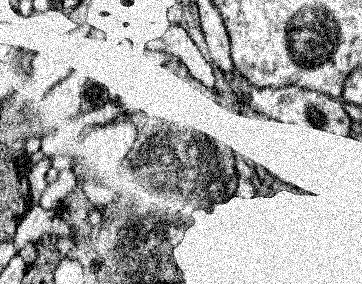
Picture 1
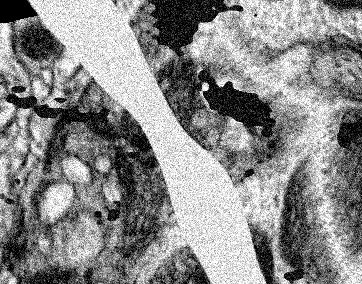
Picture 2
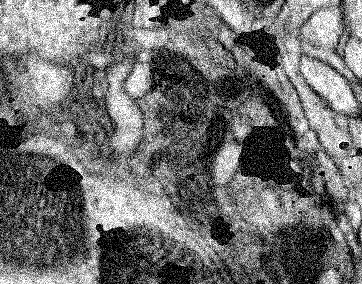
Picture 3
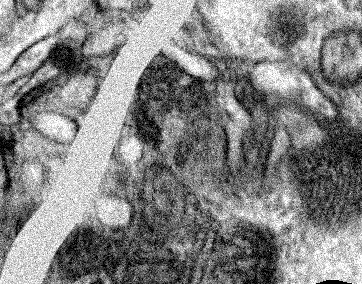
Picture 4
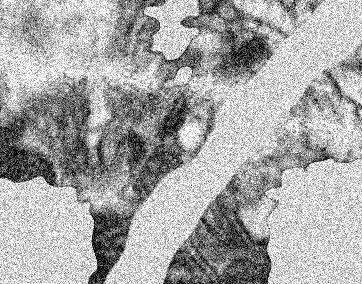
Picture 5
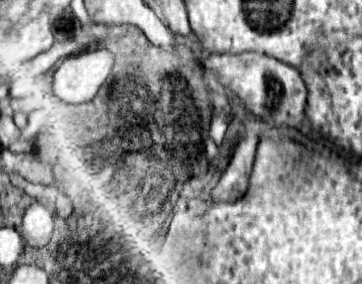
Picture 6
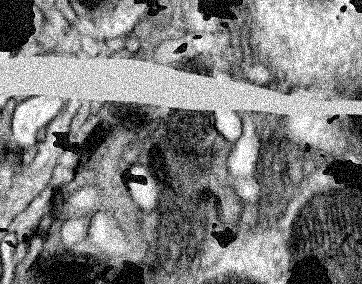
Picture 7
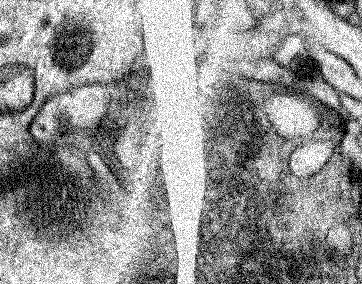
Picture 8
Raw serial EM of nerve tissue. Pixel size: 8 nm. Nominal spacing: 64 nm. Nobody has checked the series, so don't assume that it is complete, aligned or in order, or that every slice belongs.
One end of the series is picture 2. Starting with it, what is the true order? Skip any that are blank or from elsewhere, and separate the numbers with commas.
2, 3, 7, 5, 4, 8, 1, 6

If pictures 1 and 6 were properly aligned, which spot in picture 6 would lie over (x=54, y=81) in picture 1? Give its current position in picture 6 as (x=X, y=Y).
(x=23, y=22)

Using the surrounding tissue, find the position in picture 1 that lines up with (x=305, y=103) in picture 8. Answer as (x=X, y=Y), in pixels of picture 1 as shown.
(x=95, y=135)

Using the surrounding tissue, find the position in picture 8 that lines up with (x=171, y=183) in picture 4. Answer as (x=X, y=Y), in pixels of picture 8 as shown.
(x=228, y=200)

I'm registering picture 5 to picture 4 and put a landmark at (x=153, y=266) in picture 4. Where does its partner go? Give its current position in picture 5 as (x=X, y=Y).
(x=243, y=282)

